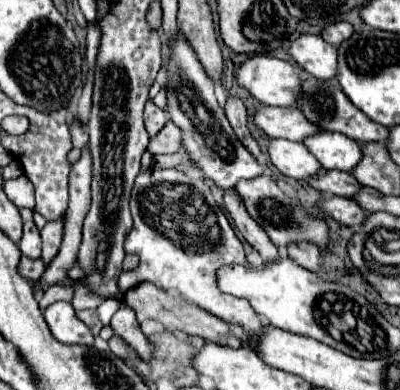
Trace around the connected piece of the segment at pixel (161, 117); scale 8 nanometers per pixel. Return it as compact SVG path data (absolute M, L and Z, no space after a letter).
M149 100L145 104L145 128L149 132L149 136L155 136L167 122L167 112L161 110L159 106L153 104L153 100Z

